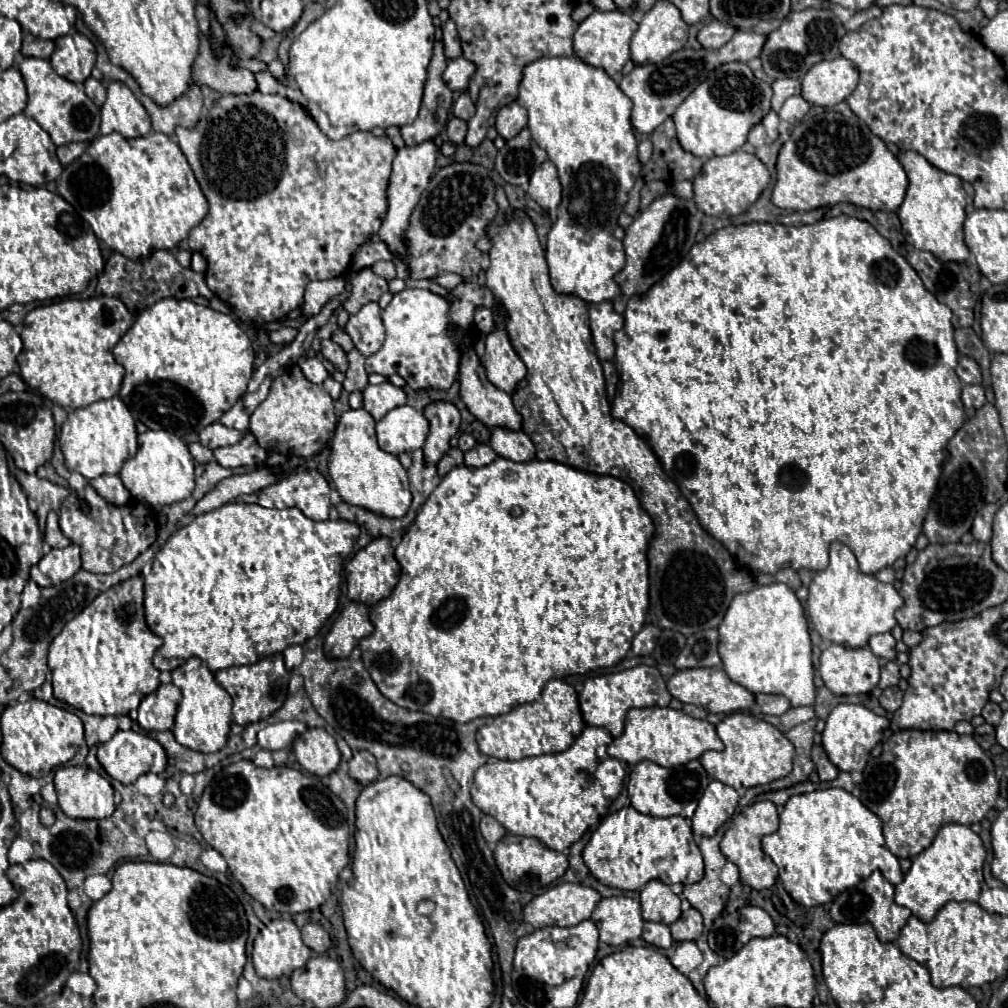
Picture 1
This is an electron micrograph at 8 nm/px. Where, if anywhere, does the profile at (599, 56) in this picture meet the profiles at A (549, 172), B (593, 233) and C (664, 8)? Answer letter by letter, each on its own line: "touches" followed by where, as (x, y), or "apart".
A: apart
B: touches (594, 66)
C: touches (631, 37)

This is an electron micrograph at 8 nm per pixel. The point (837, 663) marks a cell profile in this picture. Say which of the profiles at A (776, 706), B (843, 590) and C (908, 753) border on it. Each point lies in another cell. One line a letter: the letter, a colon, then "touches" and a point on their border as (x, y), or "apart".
A: apart
B: touches (845, 646)
C: apart

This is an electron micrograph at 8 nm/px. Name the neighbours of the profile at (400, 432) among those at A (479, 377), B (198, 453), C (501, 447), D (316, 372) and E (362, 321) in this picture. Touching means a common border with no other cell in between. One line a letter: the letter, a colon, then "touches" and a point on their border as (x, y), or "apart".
A: apart
B: apart
C: apart
D: apart
E: apart

